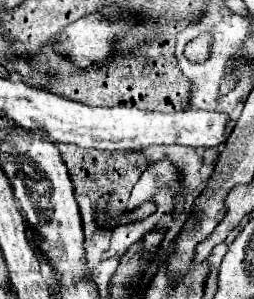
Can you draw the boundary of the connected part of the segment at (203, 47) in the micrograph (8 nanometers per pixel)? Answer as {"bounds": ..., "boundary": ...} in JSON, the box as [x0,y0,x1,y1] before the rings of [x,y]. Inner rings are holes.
{"bounds":[184,31,212,63],"boundary":[[[212,31],[200,33],[196,39],[188,41],[184,47],[184,55],[190,63],[204,63],[209,57],[210,46],[212,45]]]}

